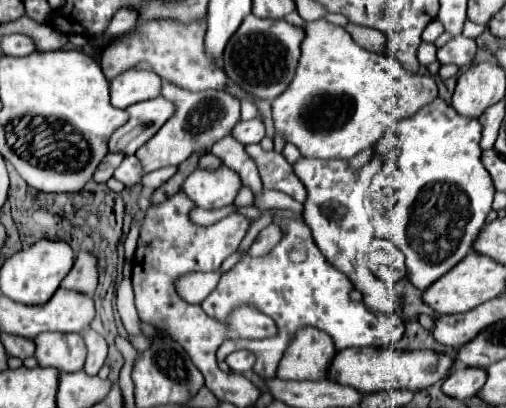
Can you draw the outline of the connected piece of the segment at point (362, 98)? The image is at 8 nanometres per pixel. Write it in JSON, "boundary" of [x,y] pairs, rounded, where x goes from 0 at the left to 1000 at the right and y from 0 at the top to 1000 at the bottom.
{"boundary":[[[621,49],[605,54],[601,74],[605,93],[597,103],[597,142],[589,152],[585,186],[569,216],[538,245],[538,289],[545,328],[581,353],[605,387],[692,392],[708,373],[739,358],[763,319],[783,309],[783,294],[822,279],[838,255],[866,235],[854,186],[798,176],[798,167],[791,167],[791,157],[771,137],[719,123],[676,64],[660,64],[644,49]]]}

